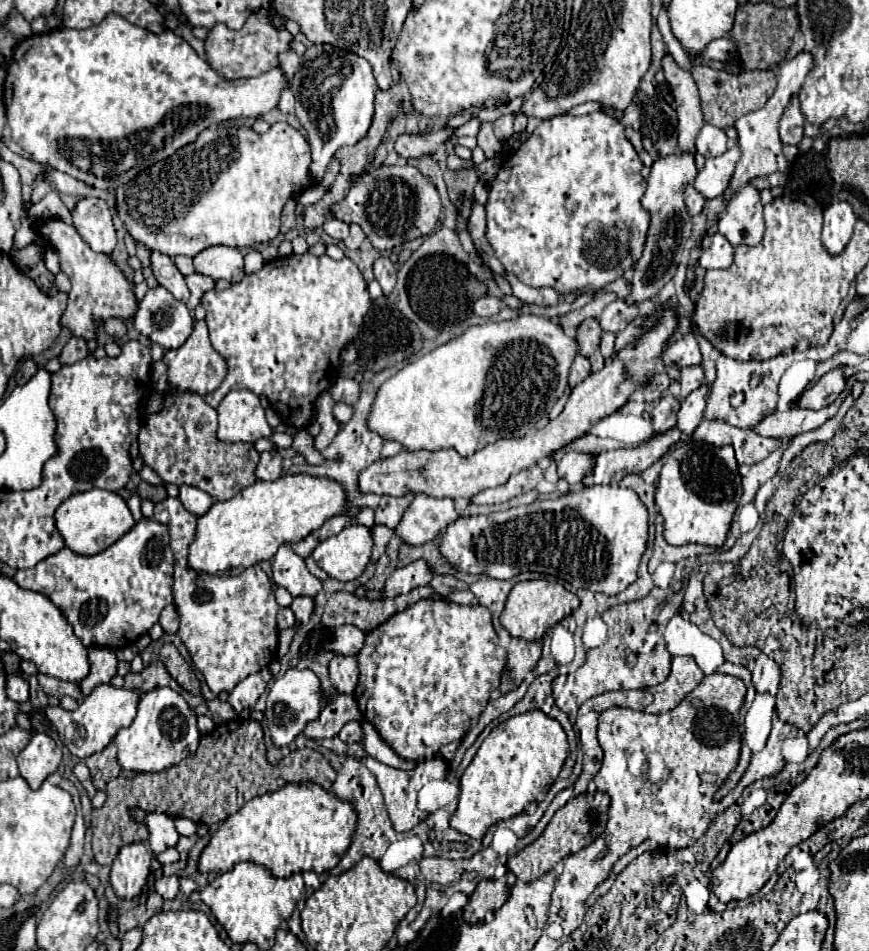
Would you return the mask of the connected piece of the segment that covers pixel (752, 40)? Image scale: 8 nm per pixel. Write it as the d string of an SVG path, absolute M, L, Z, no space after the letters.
M745 3L737 9L735 25L727 37L731 37L737 45L737 53L743 69L771 69L787 57L789 43L793 35L799 31L799 15L795 7L771 7L771 3Z

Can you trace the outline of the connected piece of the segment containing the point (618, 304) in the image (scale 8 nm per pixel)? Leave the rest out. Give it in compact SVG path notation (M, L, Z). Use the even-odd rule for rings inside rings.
M615 299L613 303L609 303L601 317L599 317L599 325L603 331L611 331L611 333L619 333L627 327L627 323L631 323L635 317L639 315L639 309L635 305L627 305L623 299Z

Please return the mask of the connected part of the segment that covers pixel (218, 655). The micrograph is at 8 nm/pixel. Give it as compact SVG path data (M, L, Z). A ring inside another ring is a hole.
M167 497L155 505L155 521L165 523L175 553L173 597L179 613L179 637L187 647L193 665L203 673L213 693L231 693L237 683L267 667L277 653L277 611L271 581L259 565L245 569L237 577L217 577L195 573L187 567L187 547L193 541L197 517L189 513L179 499Z

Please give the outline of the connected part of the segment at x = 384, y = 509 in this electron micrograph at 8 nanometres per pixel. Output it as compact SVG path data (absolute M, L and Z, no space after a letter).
M407 493L403 497L381 497L381 503L375 511L375 523L377 525L385 525L389 529L397 529L397 525L401 523L401 517L405 513L405 509L411 505L413 501L413 493Z

